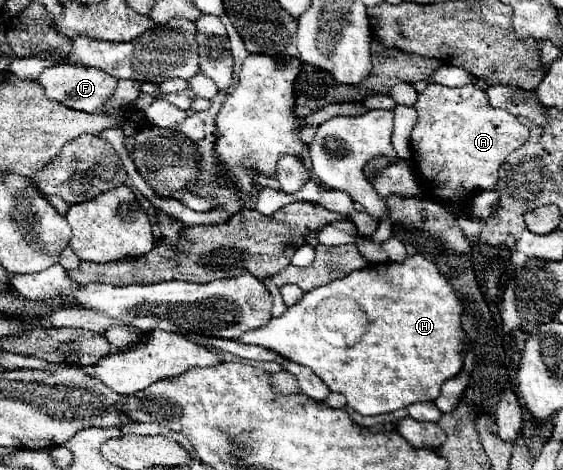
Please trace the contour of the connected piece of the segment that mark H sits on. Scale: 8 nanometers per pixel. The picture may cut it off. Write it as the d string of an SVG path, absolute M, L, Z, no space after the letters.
M413 254L405 262L369 264L341 280L319 286L307 292L299 304L287 308L281 318L273 318L267 326L251 330L237 340L273 348L283 358L309 366L331 392L343 394L355 412L377 416L415 402L433 402L441 394L441 384L461 372L463 348L469 342L461 328L461 314L463 304L453 284L433 262Z

